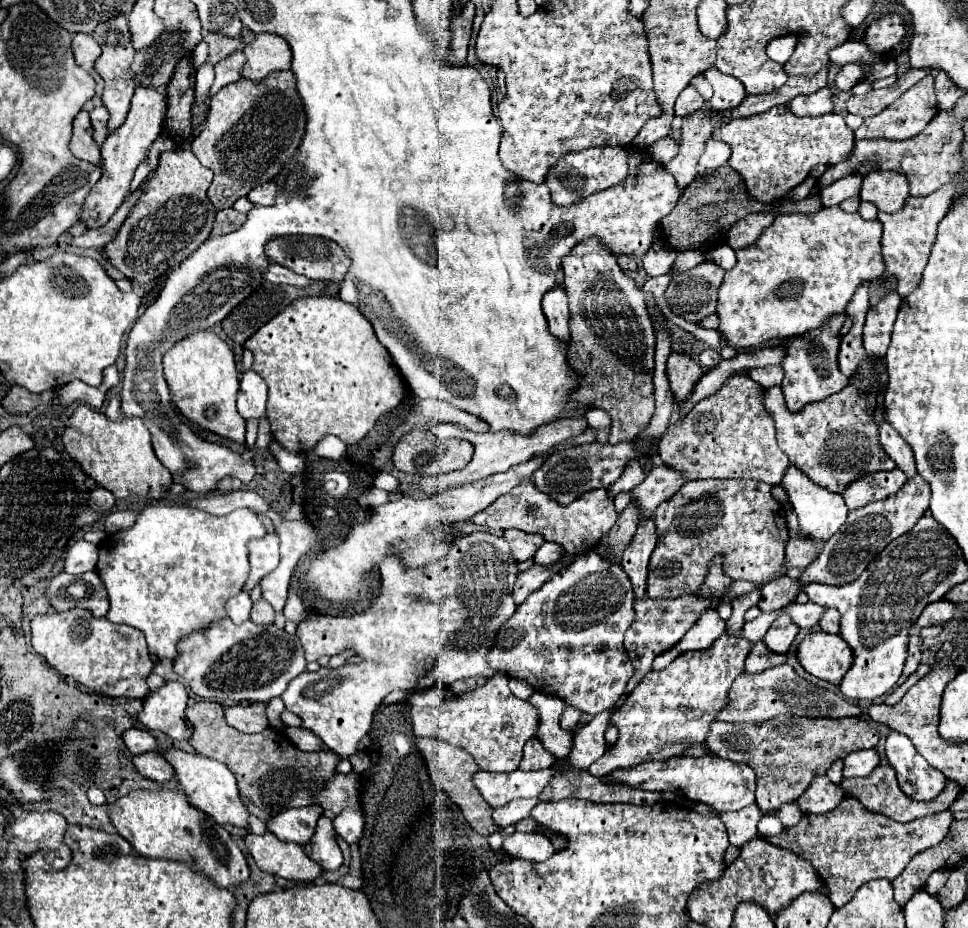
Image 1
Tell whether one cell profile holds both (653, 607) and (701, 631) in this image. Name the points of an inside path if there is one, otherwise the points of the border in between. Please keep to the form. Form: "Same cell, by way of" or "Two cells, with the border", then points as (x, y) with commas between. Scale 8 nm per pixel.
Two cells, with the border (672, 648), (686, 635), (686, 632), (689, 632), (689, 629), (696, 624), (697, 619), (700, 619), (702, 614), (705, 614), (709, 609), (715, 608)

